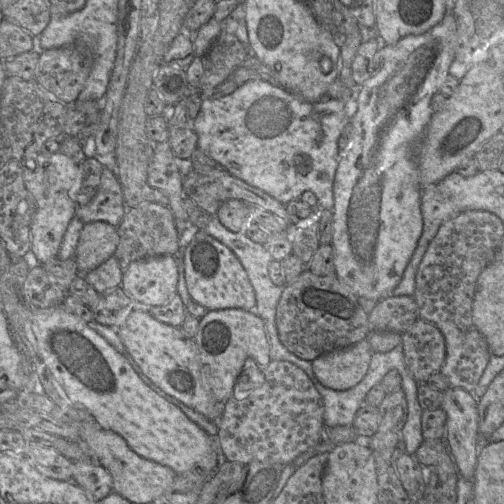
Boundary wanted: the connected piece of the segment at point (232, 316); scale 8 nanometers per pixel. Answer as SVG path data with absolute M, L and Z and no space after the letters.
M232 307L208 310L200 318L194 340L206 387L215 398L222 402L228 399L247 358L253 358L260 366L267 366L270 361L266 331L256 309Z

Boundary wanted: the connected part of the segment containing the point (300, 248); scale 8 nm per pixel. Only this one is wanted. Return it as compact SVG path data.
M317 206L313 208L307 218L298 223L291 223L285 231L285 235L292 247L292 253L304 264L308 264L320 245L317 236L319 219L320 212L319 206Z

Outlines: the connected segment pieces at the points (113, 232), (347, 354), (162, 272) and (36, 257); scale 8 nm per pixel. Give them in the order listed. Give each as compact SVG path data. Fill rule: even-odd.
M105 222L84 225L75 254L80 275L96 269L112 257L119 243L117 228Z
M366 339L349 347L329 351L311 361L318 381L334 390L348 390L365 376L373 350Z
M171 255L134 261L123 273L122 289L135 301L134 310L166 305L176 294L178 263Z
M62 152L36 154L28 158L23 167L24 184L36 206L31 223L31 260L45 264L48 260L57 258L67 227L76 217L76 199L82 184L82 171L79 164Z

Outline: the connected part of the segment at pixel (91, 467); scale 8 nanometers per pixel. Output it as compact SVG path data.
M73 461L73 482L85 492L88 499L98 501L113 492L109 472L97 461Z

